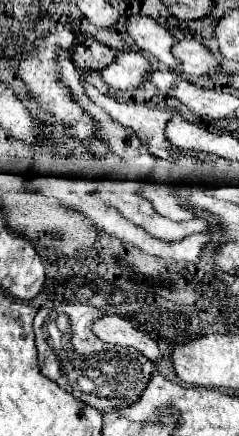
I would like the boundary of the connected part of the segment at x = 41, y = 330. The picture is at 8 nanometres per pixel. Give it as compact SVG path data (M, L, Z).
M58 304L52 310L42 308L38 316L34 318L34 332L36 332L36 348L38 348L38 366L40 372L56 382L60 388L70 392L74 398L94 406L100 412L116 412L118 408L130 406L132 402L138 400L138 396L144 392L148 386L148 380L154 372L154 362L148 358L136 354L134 350L126 350L120 346L110 346L102 340L98 340L92 332L90 326L94 320L104 316L102 310L86 304Z

